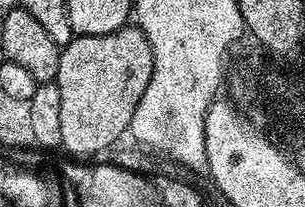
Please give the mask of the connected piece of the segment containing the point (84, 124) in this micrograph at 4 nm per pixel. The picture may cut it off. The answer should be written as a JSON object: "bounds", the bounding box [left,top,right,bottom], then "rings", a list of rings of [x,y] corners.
{"bounds":[54,26,152,158],"rings":[[[125,26],[116,32],[97,36],[73,35],[69,44],[63,45],[54,81],[62,94],[62,112],[66,112],[68,104],[76,104],[76,140],[67,140],[62,145],[63,151],[73,152],[71,155],[76,158],[92,158],[95,152],[104,154],[112,148],[120,140],[119,136],[128,132],[128,124],[150,82],[151,73],[152,47],[138,26]]]}

